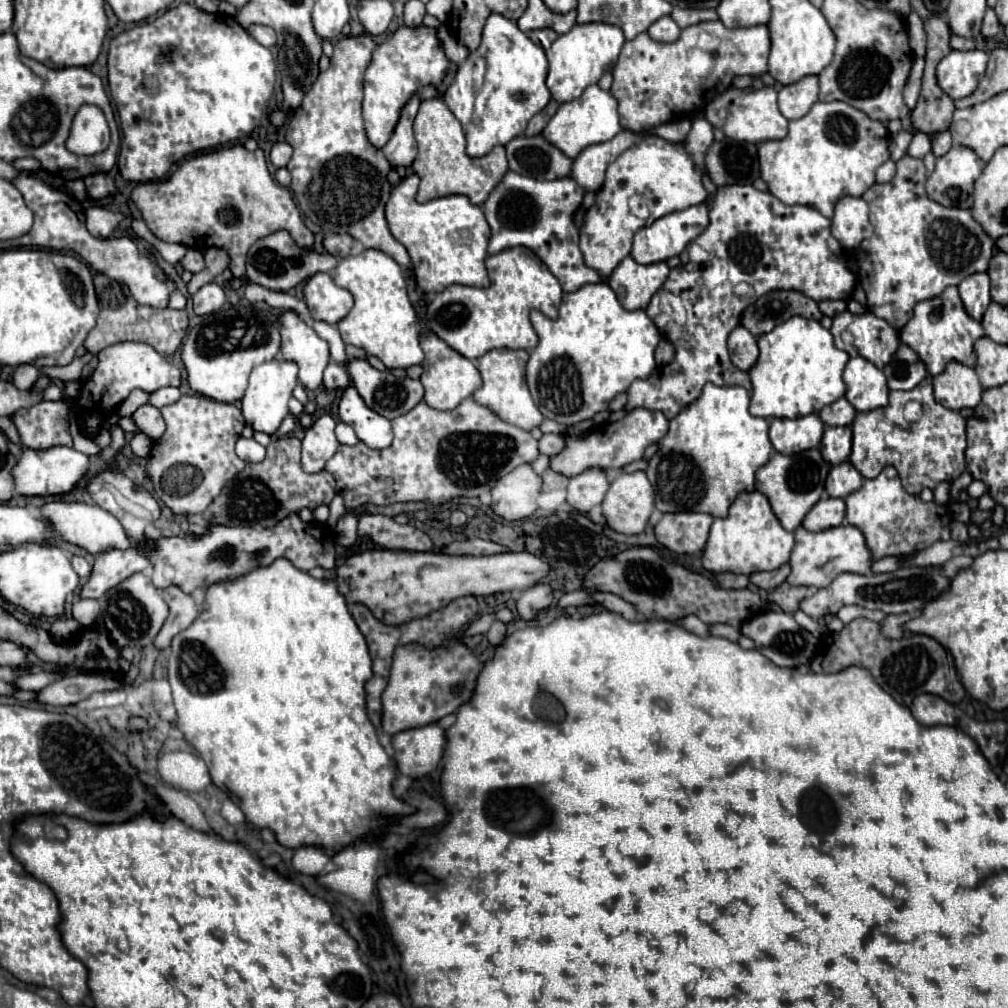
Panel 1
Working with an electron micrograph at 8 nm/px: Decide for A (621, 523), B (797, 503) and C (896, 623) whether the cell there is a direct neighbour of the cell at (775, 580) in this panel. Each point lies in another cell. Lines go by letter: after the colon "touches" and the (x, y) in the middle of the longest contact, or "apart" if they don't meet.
A: apart
B: apart
C: apart

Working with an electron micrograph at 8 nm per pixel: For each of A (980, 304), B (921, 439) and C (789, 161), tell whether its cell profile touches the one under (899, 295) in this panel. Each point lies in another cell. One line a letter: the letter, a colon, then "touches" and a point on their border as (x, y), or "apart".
A: touches (970, 274)
B: apart
C: touches (868, 188)

